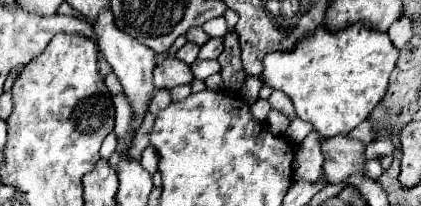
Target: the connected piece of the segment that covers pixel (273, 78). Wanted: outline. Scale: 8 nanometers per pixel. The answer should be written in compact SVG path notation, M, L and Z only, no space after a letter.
M352 24L340 32L330 32L320 26L310 36L302 38L292 52L266 54L260 80L274 90L282 90L292 100L298 118L310 122L322 138L332 138L338 134L350 134L360 122L370 116L374 106L384 98L388 90L388 78L394 70L396 60L398 50L390 42L388 34L366 28L362 24Z

